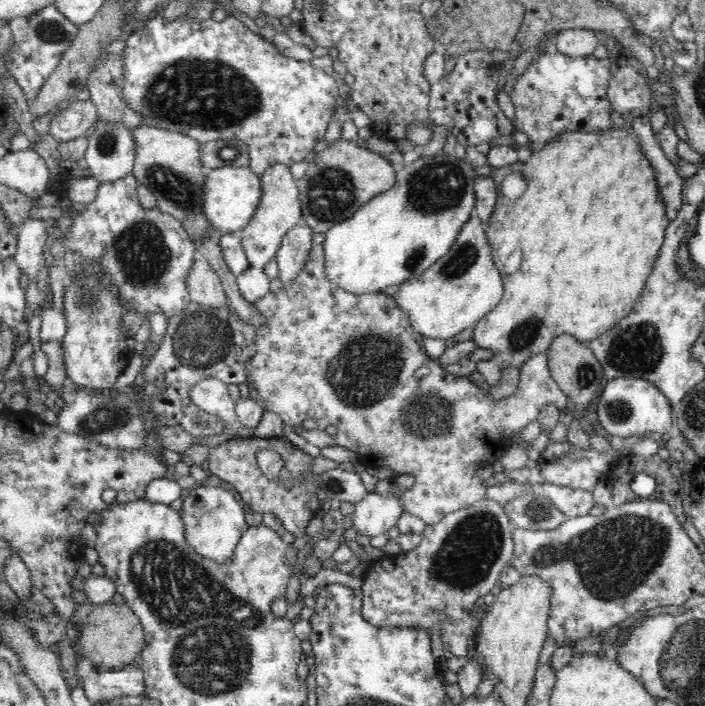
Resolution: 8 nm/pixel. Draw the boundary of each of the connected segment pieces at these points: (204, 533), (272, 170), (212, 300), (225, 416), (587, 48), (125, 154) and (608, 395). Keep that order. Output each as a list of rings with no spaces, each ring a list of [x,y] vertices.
[[[212,485],[184,489],[176,507],[184,526],[184,537],[188,546],[203,559],[224,564],[233,555],[244,531],[248,529],[242,506],[243,504],[230,492],[222,488],[213,488]]]
[[[282,164],[269,166],[260,176],[260,186],[263,187],[263,196],[256,206],[255,216],[237,234],[242,241],[242,249],[246,253],[249,267],[264,267],[270,260],[276,258],[285,234],[296,225],[302,224],[302,209],[300,195],[292,177],[291,167]]]
[[[197,257],[193,262],[187,285],[192,302],[207,309],[221,309],[227,305],[227,294],[220,278],[206,259]]]
[[[206,377],[190,388],[190,399],[202,411],[216,416],[224,425],[224,434],[240,437],[253,436],[252,429],[244,426],[235,411],[235,401],[228,393],[228,383],[218,378]]]
[[[567,29],[555,37],[553,51],[578,58],[591,55],[598,45],[596,36],[589,29]]]
[[[96,123],[97,128],[88,137],[85,152],[88,172],[98,184],[114,182],[127,177],[132,172],[135,161],[134,131],[124,124],[104,125]]]
[[[618,377],[605,380],[604,388],[596,404],[598,424],[612,436],[629,440],[631,436],[642,436],[646,432],[659,432],[666,435],[676,419],[675,411],[659,387],[643,378]]]

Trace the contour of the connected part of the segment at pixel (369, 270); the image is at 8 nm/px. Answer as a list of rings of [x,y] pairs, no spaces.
[[[454,156],[418,159],[395,173],[395,185],[325,232],[324,275],[355,295],[370,294],[419,277],[451,249],[475,208],[472,168]]]

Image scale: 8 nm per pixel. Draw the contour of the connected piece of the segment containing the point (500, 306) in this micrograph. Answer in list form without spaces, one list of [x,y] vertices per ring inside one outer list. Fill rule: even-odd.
[[[614,128],[614,130],[604,132],[569,131],[568,134],[562,134],[560,138],[554,139],[543,150],[533,151],[530,160],[527,162],[516,161],[509,166],[491,167],[491,174],[489,176],[496,180],[496,182],[500,182],[508,174],[508,167],[510,167],[510,172],[522,174],[528,181],[528,186],[524,194],[516,200],[510,200],[502,196],[502,204],[499,202],[495,203],[490,220],[484,226],[484,230],[487,231],[488,242],[491,243],[492,261],[495,262],[496,268],[500,270],[503,276],[504,290],[500,302],[489,313],[486,313],[486,316],[482,320],[479,320],[475,324],[470,339],[479,348],[491,350],[493,352],[492,358],[498,362],[501,369],[504,367],[516,367],[522,370],[523,364],[529,358],[532,358],[533,355],[546,353],[548,346],[552,344],[552,341],[557,336],[571,334],[572,337],[586,344],[586,342],[604,334],[608,328],[612,328],[624,316],[631,313],[632,307],[636,304],[641,290],[644,289],[650,274],[652,274],[670,220],[667,217],[662,199],[658,197],[658,187],[656,187],[656,177],[654,177],[652,165],[642,155],[638,138],[636,138],[632,130],[628,130],[628,132],[622,130],[620,132],[620,130]],[[516,248],[521,248],[521,264],[516,272],[509,276],[504,272],[504,262],[506,262],[506,259]]]

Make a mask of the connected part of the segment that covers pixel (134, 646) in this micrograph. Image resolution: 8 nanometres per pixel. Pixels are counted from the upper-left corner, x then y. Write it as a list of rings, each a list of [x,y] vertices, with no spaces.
[[[108,601],[100,604],[80,604],[75,610],[74,624],[79,628],[80,638],[75,644],[70,642],[70,646],[76,655],[82,655],[82,658],[92,662],[93,670],[125,668],[137,660],[146,644],[141,620],[126,603],[120,605]]]

